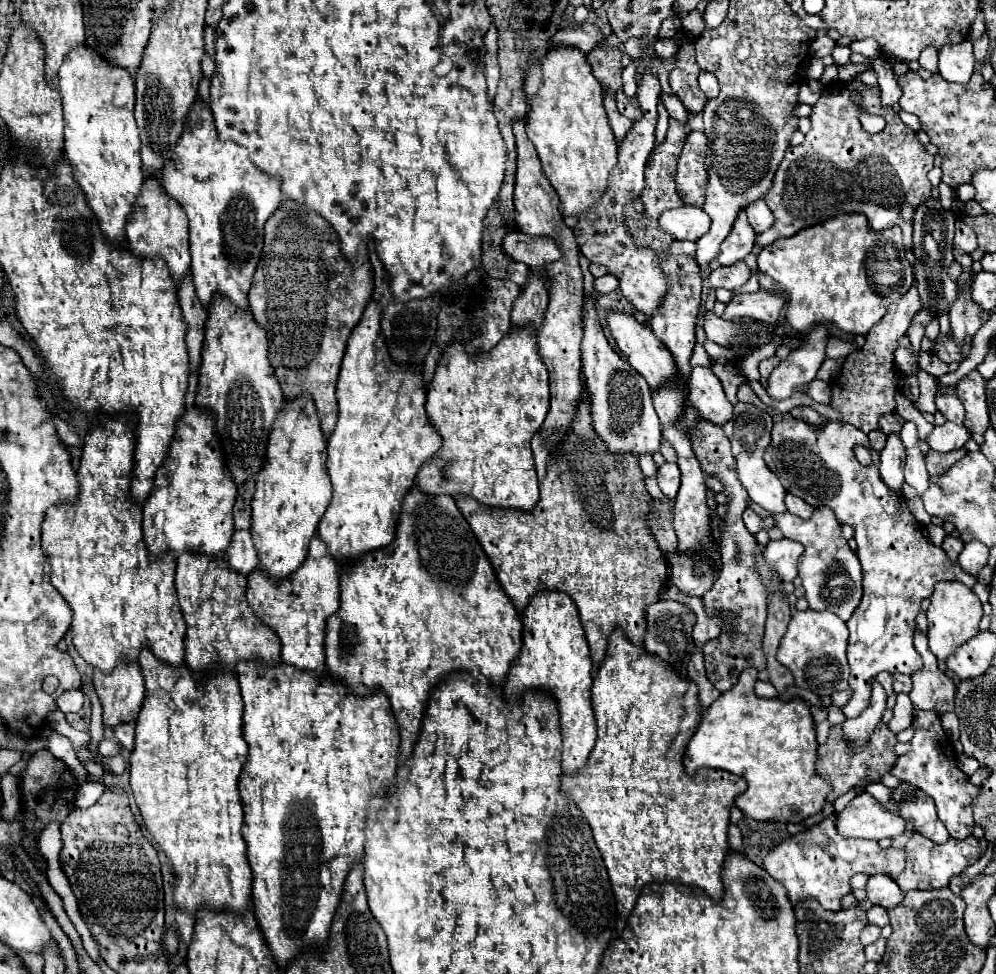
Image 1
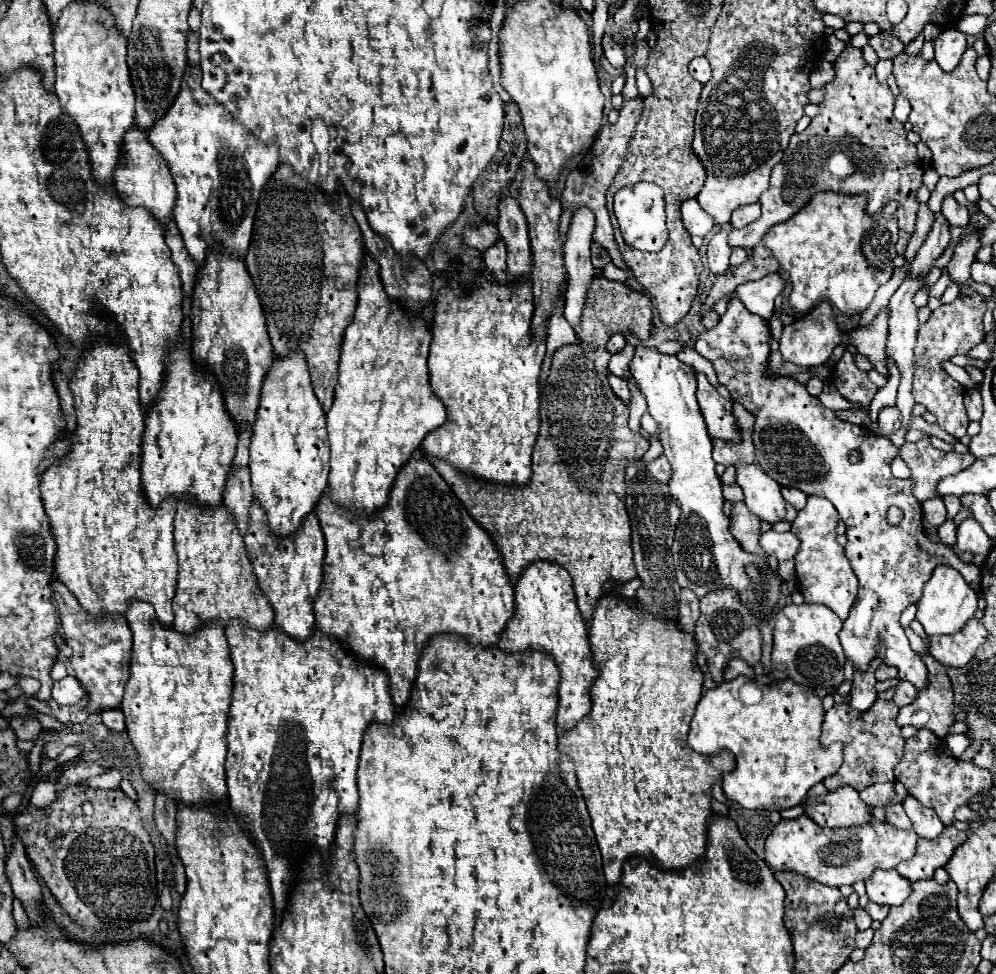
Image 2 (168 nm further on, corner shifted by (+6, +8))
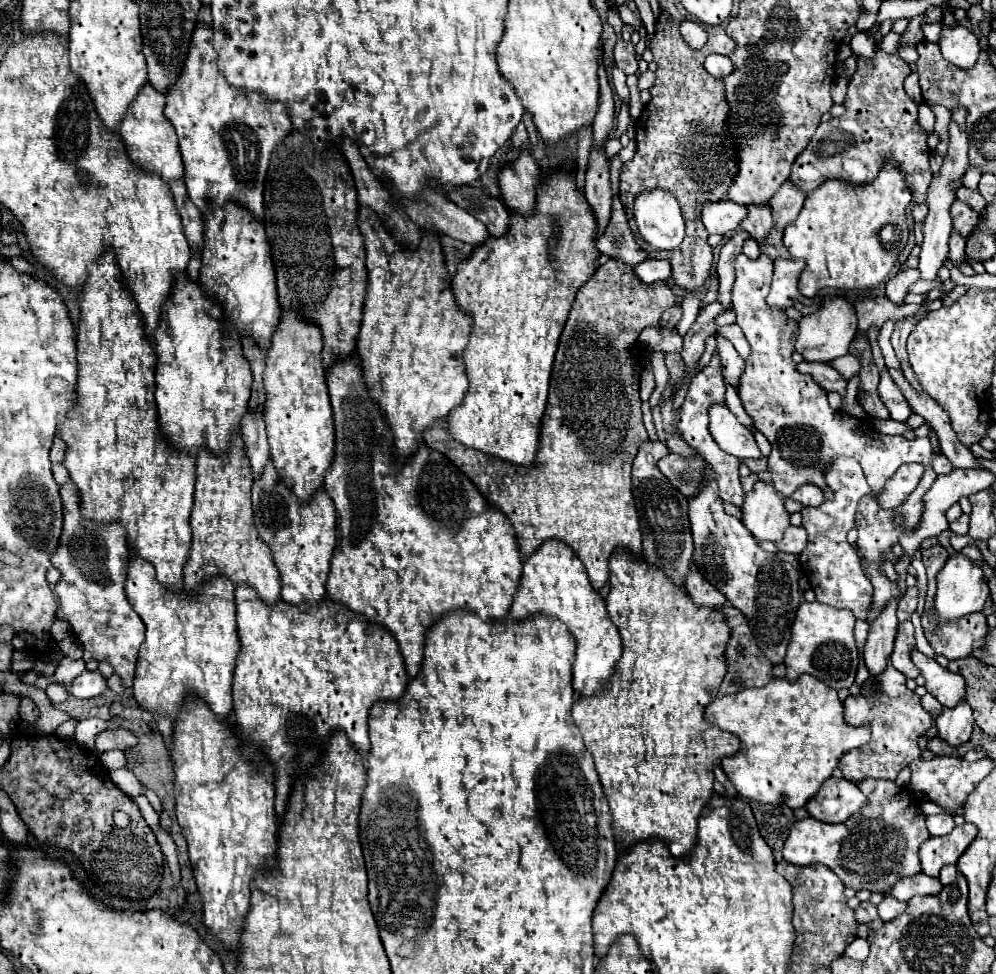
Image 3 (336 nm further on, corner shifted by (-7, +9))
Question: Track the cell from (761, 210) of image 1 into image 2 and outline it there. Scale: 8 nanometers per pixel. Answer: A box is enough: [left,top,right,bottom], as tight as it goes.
[731,203,761,229]

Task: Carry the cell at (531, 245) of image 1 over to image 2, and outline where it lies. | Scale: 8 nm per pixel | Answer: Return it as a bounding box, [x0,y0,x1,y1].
[463,223,501,251]

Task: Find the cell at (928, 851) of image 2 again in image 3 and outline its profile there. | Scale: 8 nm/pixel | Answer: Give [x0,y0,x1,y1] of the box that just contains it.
[920,824,976,878]

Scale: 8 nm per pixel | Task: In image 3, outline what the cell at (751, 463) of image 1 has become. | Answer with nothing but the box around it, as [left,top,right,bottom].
[742,482,790,542]

